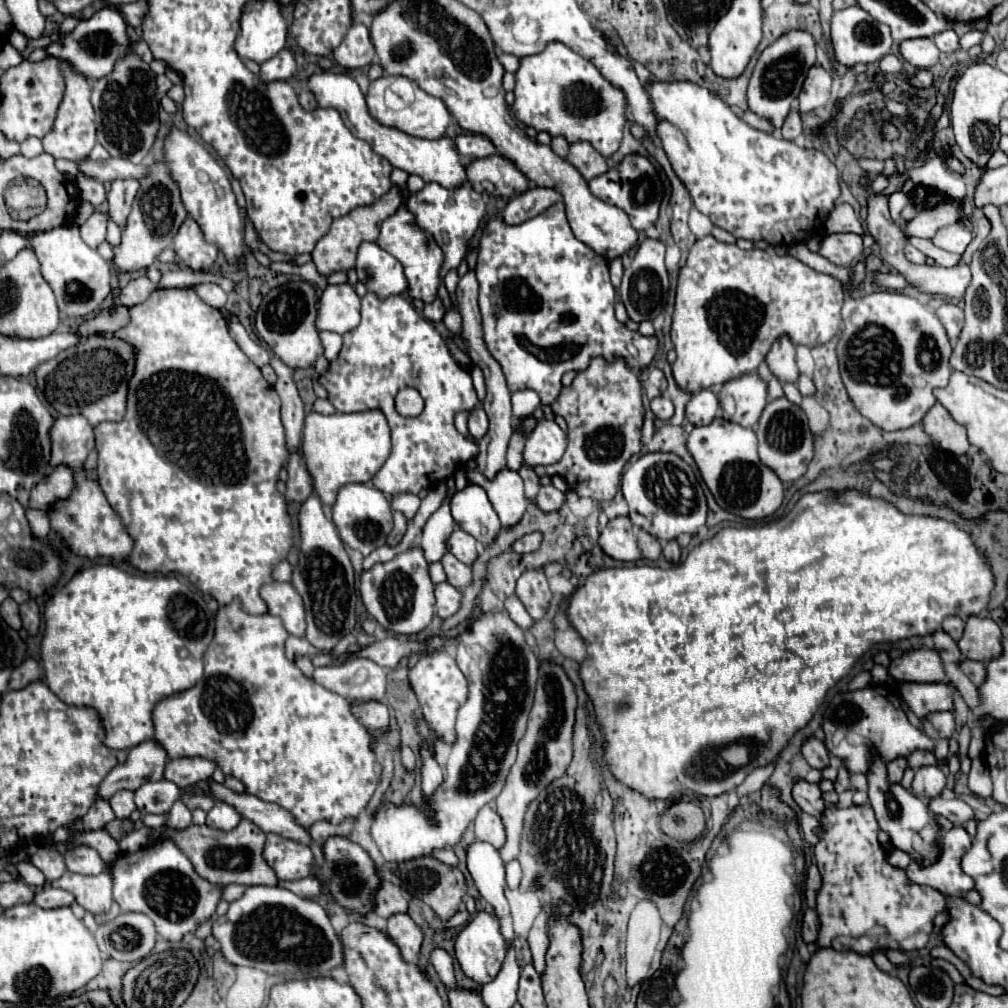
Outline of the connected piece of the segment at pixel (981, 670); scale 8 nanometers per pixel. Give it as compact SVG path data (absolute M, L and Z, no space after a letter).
M962 659L962 661L958 663L958 667L960 667L960 671L962 671L964 675L970 677L970 681L972 681L974 685L980 685L980 683L984 681L984 677L986 677L986 665L980 663L980 661Z

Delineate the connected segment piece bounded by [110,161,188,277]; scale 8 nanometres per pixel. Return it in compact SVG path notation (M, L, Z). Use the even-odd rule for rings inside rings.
M166 163L150 165L150 173L140 181L140 191L134 199L132 213L128 215L128 223L122 229L122 243L112 247L114 257L110 261L110 273L118 277L120 273L134 273L140 269L148 269L158 255L172 245L176 231L184 223L188 211L180 201L178 187L166 167Z

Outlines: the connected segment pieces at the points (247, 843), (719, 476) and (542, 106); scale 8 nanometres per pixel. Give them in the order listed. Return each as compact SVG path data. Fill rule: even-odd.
M242 819L238 827L234 827L232 831L212 829L208 825L202 827L190 825L186 829L158 827L152 831L152 839L172 839L184 851L184 855L188 855L196 873L208 879L212 885L224 887L230 883L238 883L238 885L276 885L278 883L276 873L268 867L268 863L262 857L266 833L248 819Z
M714 419L710 425L694 427L688 435L688 451L692 453L704 483L722 509L744 519L762 519L772 515L782 505L782 481L770 467L760 463L758 439L752 429L740 427L726 419Z
M560 42L549 43L540 55L522 57L514 95L512 113L526 127L546 131L552 137L564 137L568 143L588 141L604 157L610 157L620 147L626 125L622 91L612 87L590 61Z

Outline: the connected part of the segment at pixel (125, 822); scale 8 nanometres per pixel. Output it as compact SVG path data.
M112 819L112 823L108 823L108 827L104 827L116 841L120 841L122 837L134 833L134 821L132 819Z

